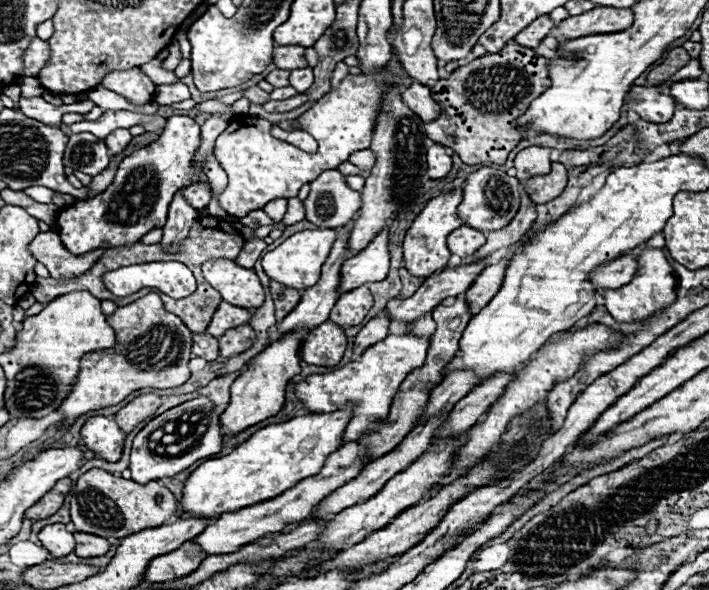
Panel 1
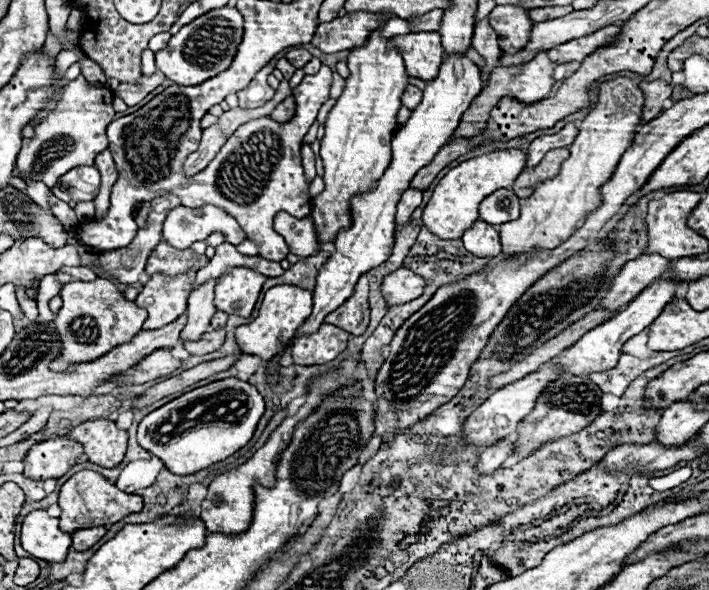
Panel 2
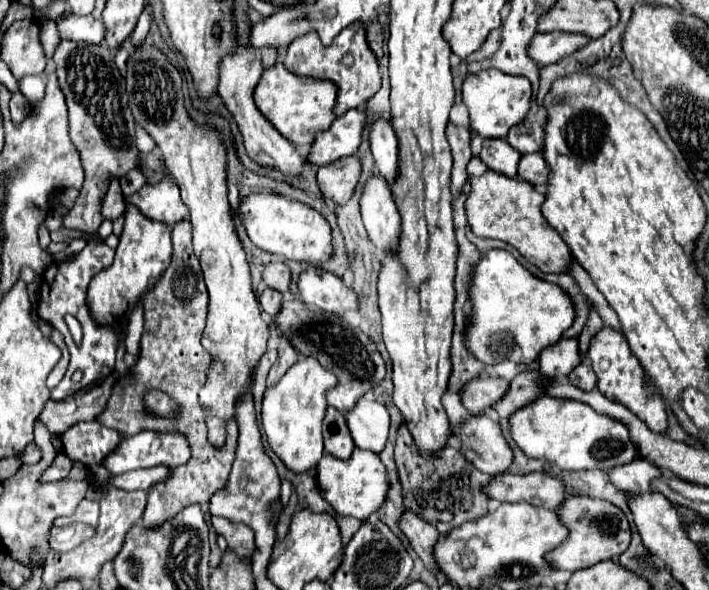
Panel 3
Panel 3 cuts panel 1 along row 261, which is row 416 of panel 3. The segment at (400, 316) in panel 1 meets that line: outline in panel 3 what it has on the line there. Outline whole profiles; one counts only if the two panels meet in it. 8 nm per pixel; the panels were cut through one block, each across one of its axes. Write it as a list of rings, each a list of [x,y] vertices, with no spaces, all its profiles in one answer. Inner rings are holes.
[[[478,416],[462,422],[456,428],[464,444],[464,456],[484,474],[498,476],[508,472],[514,462],[510,444],[504,438],[504,432],[498,422],[488,416]]]

